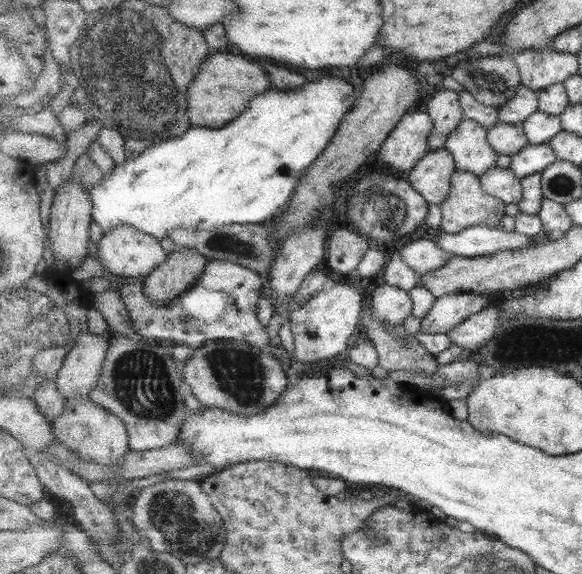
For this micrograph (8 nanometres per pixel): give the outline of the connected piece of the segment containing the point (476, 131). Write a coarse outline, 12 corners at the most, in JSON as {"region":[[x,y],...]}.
{"region":[[465,118],[445,148],[457,169],[482,177],[499,153],[488,130]]}

